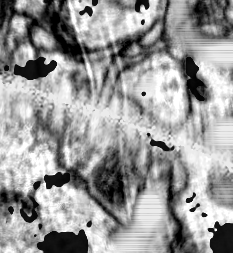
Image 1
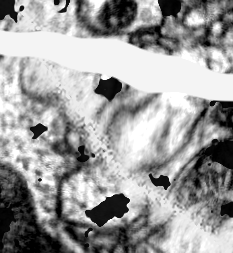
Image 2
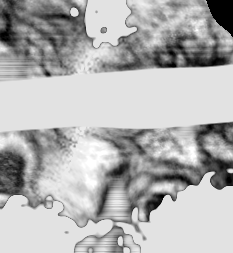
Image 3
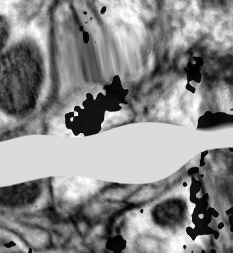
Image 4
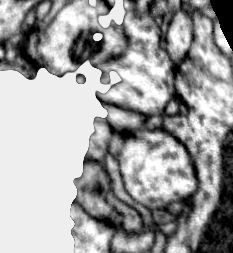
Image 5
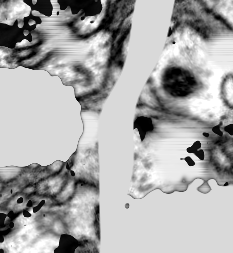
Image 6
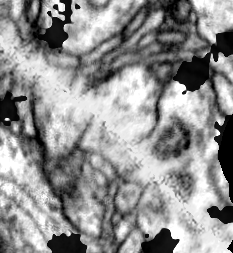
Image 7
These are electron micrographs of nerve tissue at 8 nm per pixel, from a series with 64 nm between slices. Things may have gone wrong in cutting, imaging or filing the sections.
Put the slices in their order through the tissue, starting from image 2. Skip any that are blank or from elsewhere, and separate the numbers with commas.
2, 5, 4, 3, 6, 7, 1

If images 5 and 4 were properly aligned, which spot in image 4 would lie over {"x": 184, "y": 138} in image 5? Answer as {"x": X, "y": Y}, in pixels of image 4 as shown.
{"x": 175, "y": 31}

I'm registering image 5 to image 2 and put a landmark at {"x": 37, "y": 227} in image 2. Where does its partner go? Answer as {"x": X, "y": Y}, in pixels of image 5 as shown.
{"x": 223, "y": 194}

